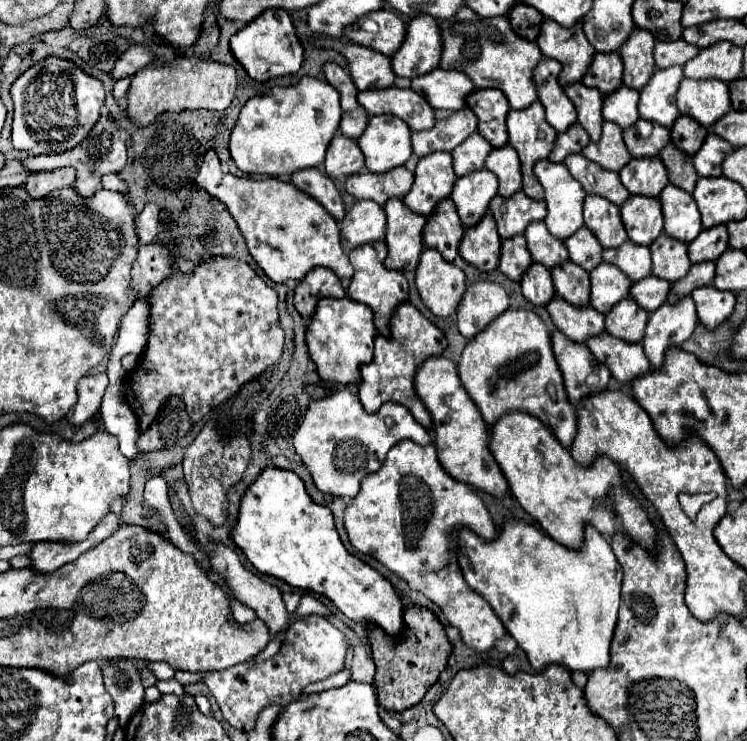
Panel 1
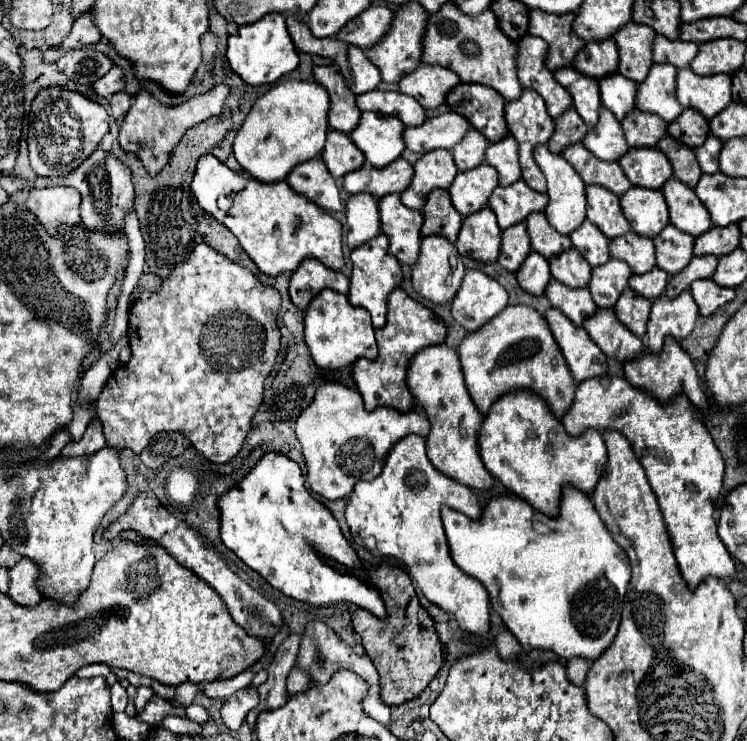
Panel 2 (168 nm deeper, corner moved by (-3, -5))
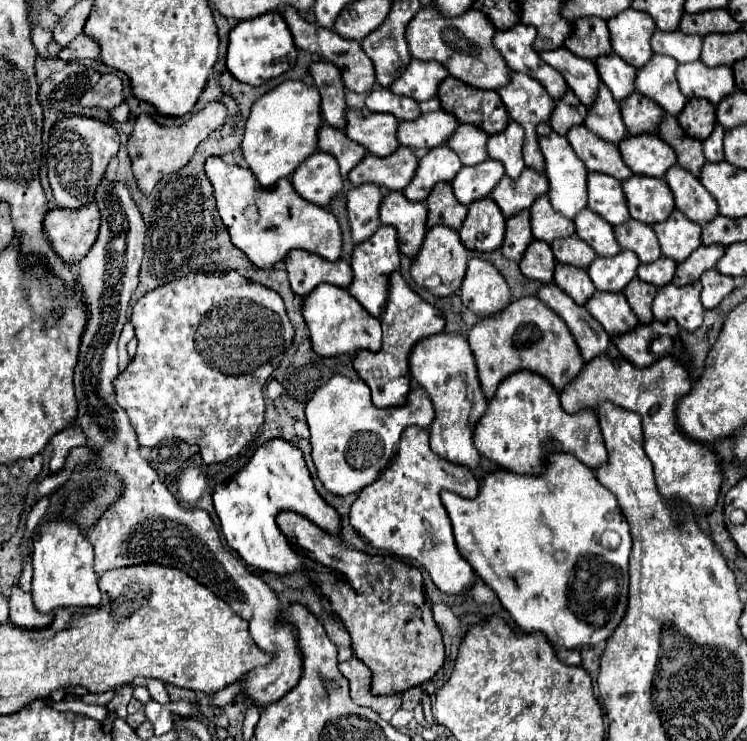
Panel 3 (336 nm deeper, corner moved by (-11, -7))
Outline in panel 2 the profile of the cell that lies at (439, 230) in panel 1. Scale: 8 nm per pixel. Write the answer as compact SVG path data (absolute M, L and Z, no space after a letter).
M434 190L428 196L428 202L424 204L422 214L424 214L422 236L440 234L450 242L456 242L462 226L462 216L452 206L448 190Z

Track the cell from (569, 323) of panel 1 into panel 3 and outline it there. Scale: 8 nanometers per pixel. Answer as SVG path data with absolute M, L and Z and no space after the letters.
M570 264L556 266L554 282L558 288L564 288L564 292L576 300L576 304L584 304L596 290L588 272L584 272L584 268L572 268Z

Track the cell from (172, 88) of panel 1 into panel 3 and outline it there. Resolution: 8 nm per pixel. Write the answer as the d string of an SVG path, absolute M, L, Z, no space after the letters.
M222 102L208 104L206 108L196 112L188 122L184 122L182 126L172 126L172 128L156 124L148 114L140 114L136 118L132 136L128 138L128 156L132 160L132 172L134 172L134 178L138 182L140 192L150 194L154 190L154 186L166 174L174 174L182 166L186 166L188 160L192 158L196 146L202 140L206 140L206 136L210 136L214 130L222 128L224 118L226 118L226 106Z

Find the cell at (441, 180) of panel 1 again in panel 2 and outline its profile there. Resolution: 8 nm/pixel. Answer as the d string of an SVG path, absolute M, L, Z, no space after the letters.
M432 150L426 152L416 164L414 164L414 178L412 184L400 194L402 204L414 210L422 210L428 192L436 188L448 188L458 170L454 166L452 154L448 150Z

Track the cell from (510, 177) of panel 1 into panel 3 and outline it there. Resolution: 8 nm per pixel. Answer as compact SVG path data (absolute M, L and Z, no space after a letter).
M514 120L508 122L504 132L488 138L488 146L486 146L488 156L494 160L500 160L506 168L506 174L512 180L516 180L524 170L522 140L524 140L524 128L520 128L520 124L516 124Z

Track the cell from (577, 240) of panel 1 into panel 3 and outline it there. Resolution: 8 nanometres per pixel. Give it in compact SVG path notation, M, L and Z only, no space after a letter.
M584 208L574 218L576 234L588 242L598 256L614 256L620 252L620 246L614 238L614 228L600 216L594 214L590 208Z

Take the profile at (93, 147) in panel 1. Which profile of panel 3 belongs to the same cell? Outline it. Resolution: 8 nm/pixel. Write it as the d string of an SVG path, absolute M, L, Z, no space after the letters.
M102 180L102 184L96 190L96 204L102 212L102 224L100 224L100 234L96 244L92 246L90 254L80 262L78 274L80 274L80 284L82 284L82 300L84 306L88 308L88 324L82 332L80 338L80 360L74 370L74 388L76 388L76 398L78 398L78 418L76 426L86 434L86 446L96 452L96 464L108 472L114 472L122 484L122 494L116 502L112 502L104 514L96 520L92 530L86 532L86 538L92 542L96 558L94 558L94 572L104 574L114 568L124 568L124 566L136 566L136 564L162 564L162 566L172 566L180 568L206 588L210 588L216 596L226 600L230 608L244 618L250 624L250 634L254 642L268 654L272 654L272 662L268 666L252 668L246 676L242 676L242 694L246 700L250 700L254 706L264 710L272 702L278 702L286 692L290 692L302 674L302 658L298 652L298 642L296 642L296 632L292 632L290 624L280 622L282 606L276 594L270 590L266 582L262 582L258 576L254 576L236 556L232 556L230 550L226 550L220 542L220 536L216 532L216 526L212 518L208 516L206 510L200 508L184 508L178 498L168 490L164 480L158 476L158 472L150 466L150 462L140 454L140 444L136 440L136 432L132 432L128 414L118 406L114 398L114 386L112 380L118 376L118 338L128 322L128 304L132 294L138 288L138 268L142 262L144 254L144 236L146 236L146 226L140 216L140 210L136 208L128 188L120 182L108 182Z

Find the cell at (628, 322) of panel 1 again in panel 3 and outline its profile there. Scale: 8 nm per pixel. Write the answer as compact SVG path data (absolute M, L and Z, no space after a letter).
M638 276L632 278L632 282L628 282L624 288L628 304L642 324L648 324L648 320L652 320L652 300L656 292L658 288L654 284L644 284L642 280L638 280Z

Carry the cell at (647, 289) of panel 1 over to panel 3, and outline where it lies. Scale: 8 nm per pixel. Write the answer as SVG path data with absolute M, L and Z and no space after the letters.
M662 256L660 260L654 260L652 264L640 264L636 274L638 274L640 280L650 282L656 288L662 288L662 286L666 286L666 284L672 282L674 270L676 270L676 262L668 260L666 256Z

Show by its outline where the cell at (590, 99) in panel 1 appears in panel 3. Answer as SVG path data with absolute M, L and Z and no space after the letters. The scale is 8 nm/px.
M568 48L540 52L540 58L564 76L566 84L584 106L590 106L594 102L600 86L600 76L590 60L580 60L580 56L572 56Z

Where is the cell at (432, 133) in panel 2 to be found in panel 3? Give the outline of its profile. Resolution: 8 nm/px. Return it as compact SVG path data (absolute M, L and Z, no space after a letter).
M426 112L420 114L416 120L406 120L398 124L398 142L400 146L408 148L436 148L440 144L446 144L450 134L456 130L458 120L444 112Z

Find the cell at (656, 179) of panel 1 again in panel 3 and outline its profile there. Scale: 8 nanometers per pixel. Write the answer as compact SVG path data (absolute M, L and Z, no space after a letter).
M626 136L620 144L620 154L624 164L642 176L662 178L666 170L676 164L676 154L672 148L660 140L660 136Z

